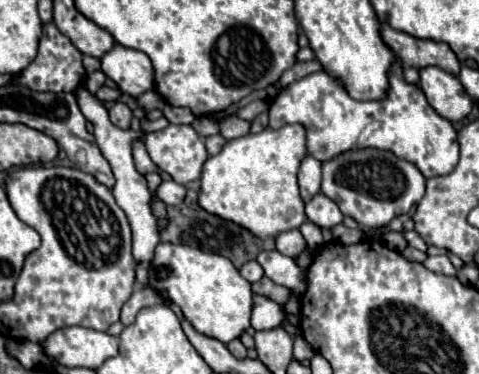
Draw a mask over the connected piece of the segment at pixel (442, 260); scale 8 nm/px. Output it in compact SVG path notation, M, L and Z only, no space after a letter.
M435 255L435 257L427 257L427 259L423 261L423 265L425 265L429 271L439 273L439 275L449 275L449 277L457 275L457 269L453 267L453 263L449 261L449 257L447 257L447 255Z

